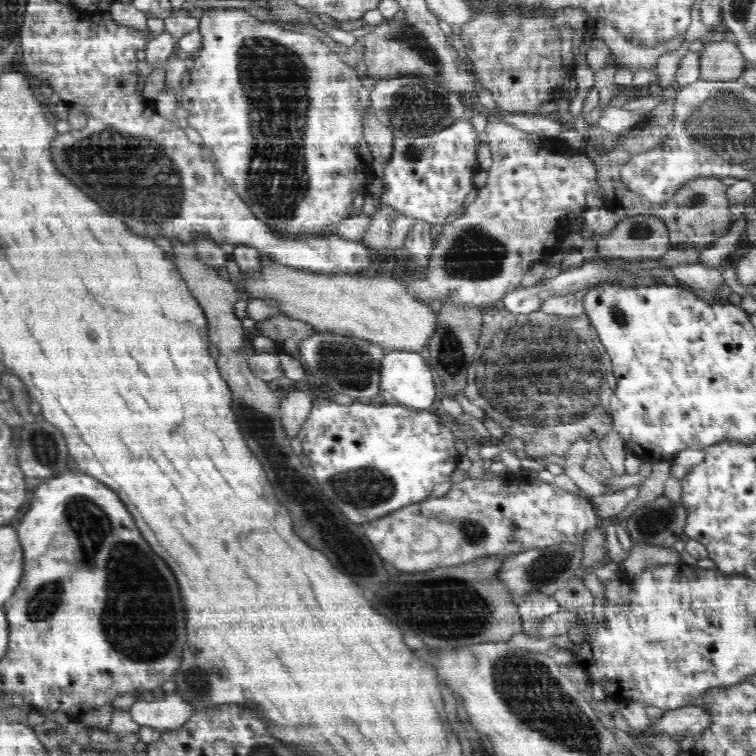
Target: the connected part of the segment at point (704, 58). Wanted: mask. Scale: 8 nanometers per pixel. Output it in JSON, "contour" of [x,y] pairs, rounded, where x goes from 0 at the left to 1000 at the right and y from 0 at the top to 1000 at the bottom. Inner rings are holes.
{"contour":[[[970,52],[935,54],[925,74],[929,106],[968,106],[980,101],[988,77],[978,67]]]}

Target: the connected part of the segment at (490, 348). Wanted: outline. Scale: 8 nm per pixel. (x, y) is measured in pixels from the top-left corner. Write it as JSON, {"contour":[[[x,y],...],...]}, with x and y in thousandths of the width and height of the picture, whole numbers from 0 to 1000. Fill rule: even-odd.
{"contour":[[[639,409],[638,439],[635,439],[635,447],[632,447],[631,463],[624,481],[619,484],[619,505],[616,512],[612,513],[612,522],[623,533],[638,540],[644,546],[644,550],[652,553],[668,569],[669,575],[688,579],[693,586],[692,597],[701,606],[717,610],[717,603],[735,602],[746,604],[753,601],[751,590],[771,579],[782,591],[778,607],[769,614],[769,618],[788,635],[794,636],[794,639],[802,642],[802,634],[815,627],[791,591],[794,582],[802,577],[802,573],[811,569],[811,550],[806,542],[806,525],[811,521],[810,511],[815,511],[815,495],[810,495],[810,479],[804,479],[804,468],[799,468],[799,458],[794,458],[794,447],[788,447],[790,439],[788,435],[783,435],[783,431],[783,426],[780,426],[774,415],[765,421],[749,421],[746,418],[721,415],[721,413],[714,410],[702,415],[680,417],[669,410]]]}

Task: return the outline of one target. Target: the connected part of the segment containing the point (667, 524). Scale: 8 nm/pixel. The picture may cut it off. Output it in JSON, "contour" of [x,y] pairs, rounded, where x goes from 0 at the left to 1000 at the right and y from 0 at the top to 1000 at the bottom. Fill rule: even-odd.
{"contour":[[[878,655],[843,672],[823,689],[836,713],[837,722],[892,724],[899,706],[906,704],[909,675],[901,664],[888,664]]]}

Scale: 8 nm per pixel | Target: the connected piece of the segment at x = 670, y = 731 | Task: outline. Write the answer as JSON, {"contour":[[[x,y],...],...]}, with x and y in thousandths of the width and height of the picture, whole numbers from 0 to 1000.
{"contour":[[[905,934],[880,940],[870,955],[861,956],[861,968],[881,971],[884,978],[897,978],[903,971],[923,975],[940,955],[940,947],[930,934]]]}

